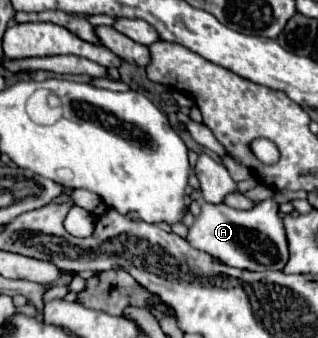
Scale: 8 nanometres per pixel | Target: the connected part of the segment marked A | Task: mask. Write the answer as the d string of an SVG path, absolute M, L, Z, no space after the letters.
M269 198L259 202L253 210L235 210L225 204L201 204L201 214L195 218L195 224L189 228L187 242L203 250L227 266L243 268L251 272L263 270L283 270L289 262L289 244L283 220L279 218L279 204Z

